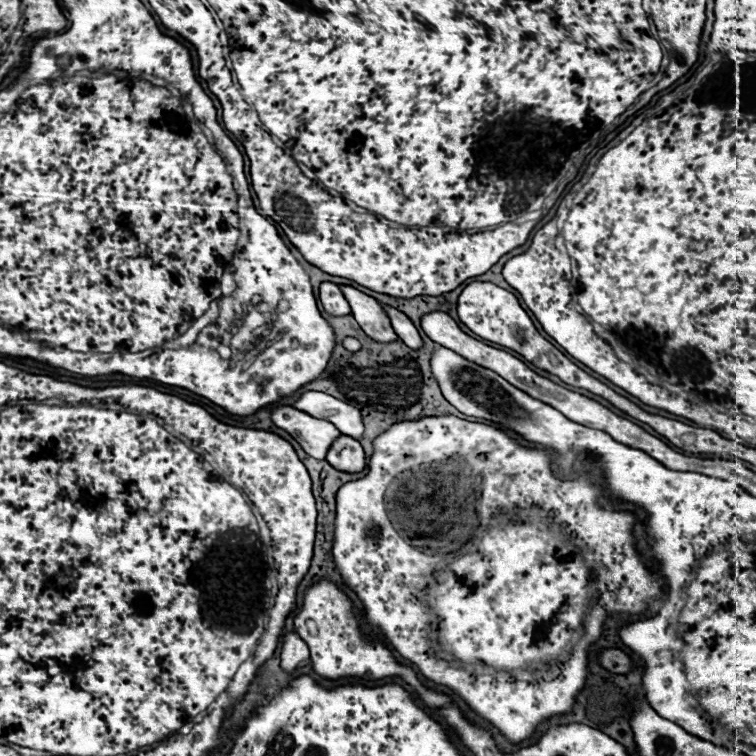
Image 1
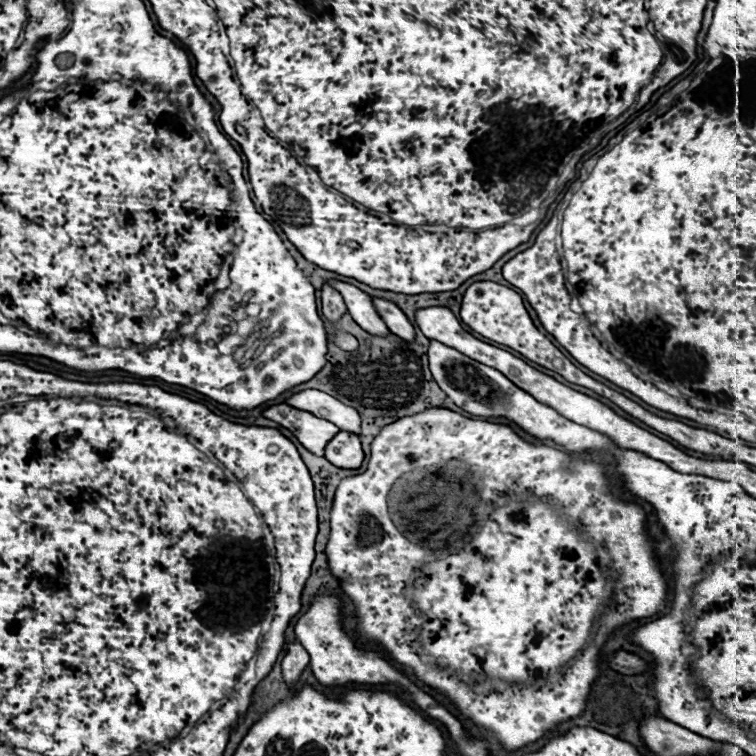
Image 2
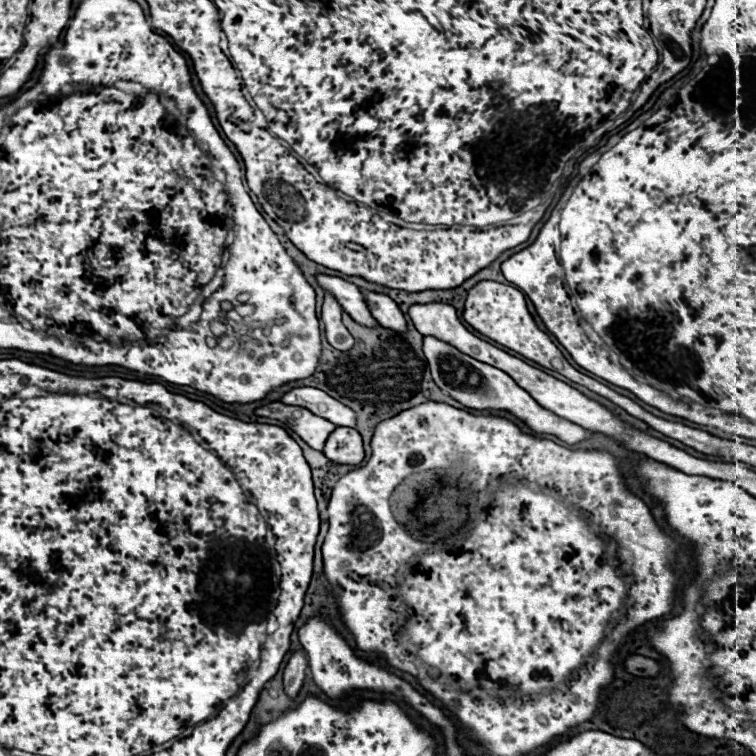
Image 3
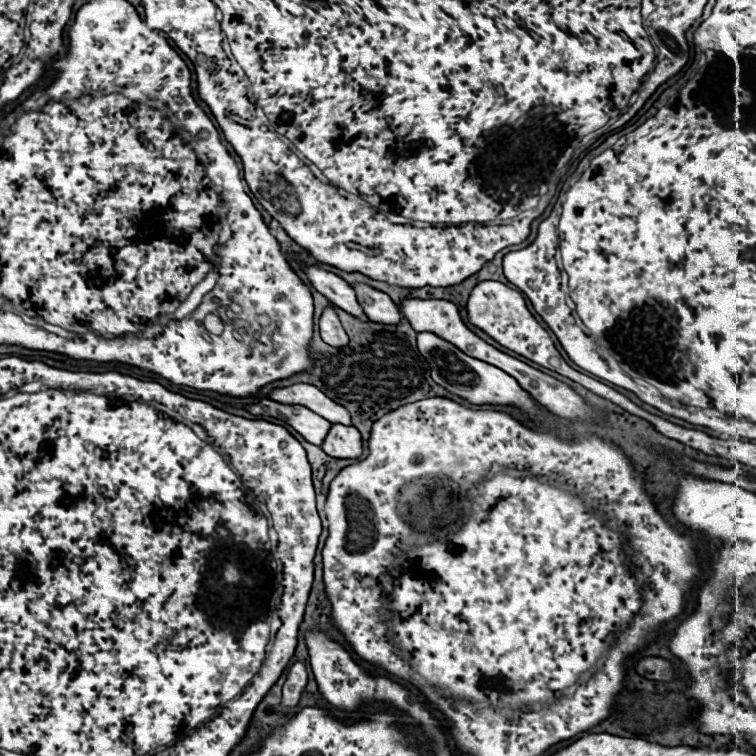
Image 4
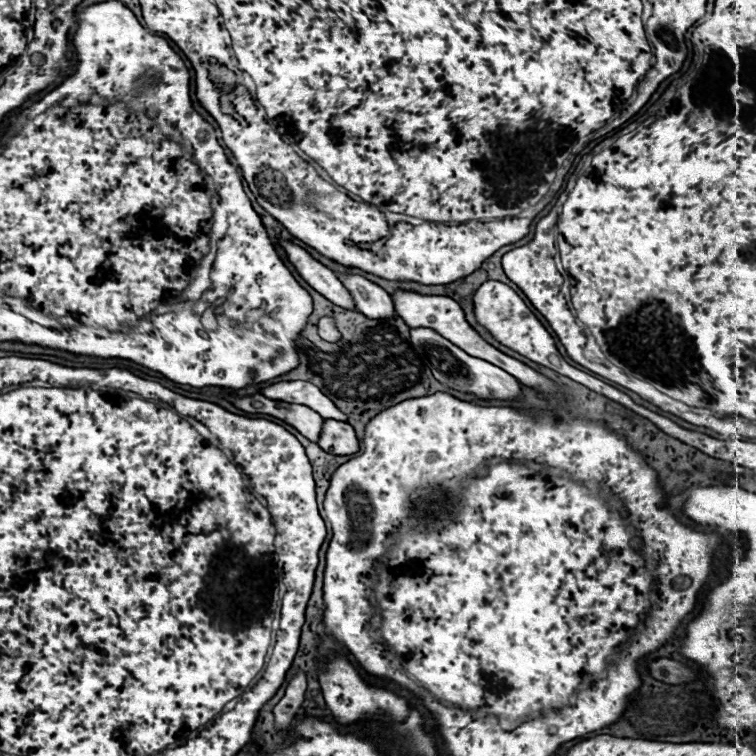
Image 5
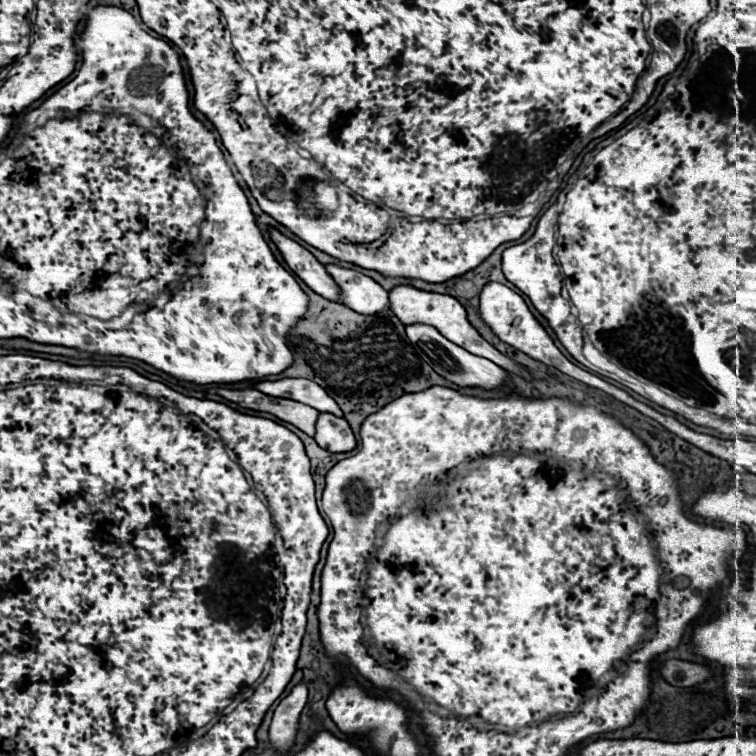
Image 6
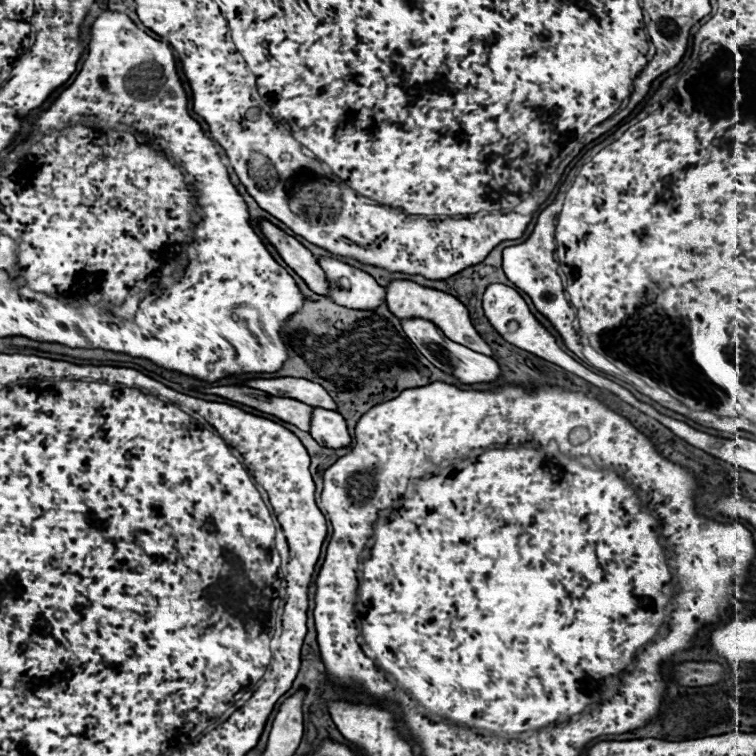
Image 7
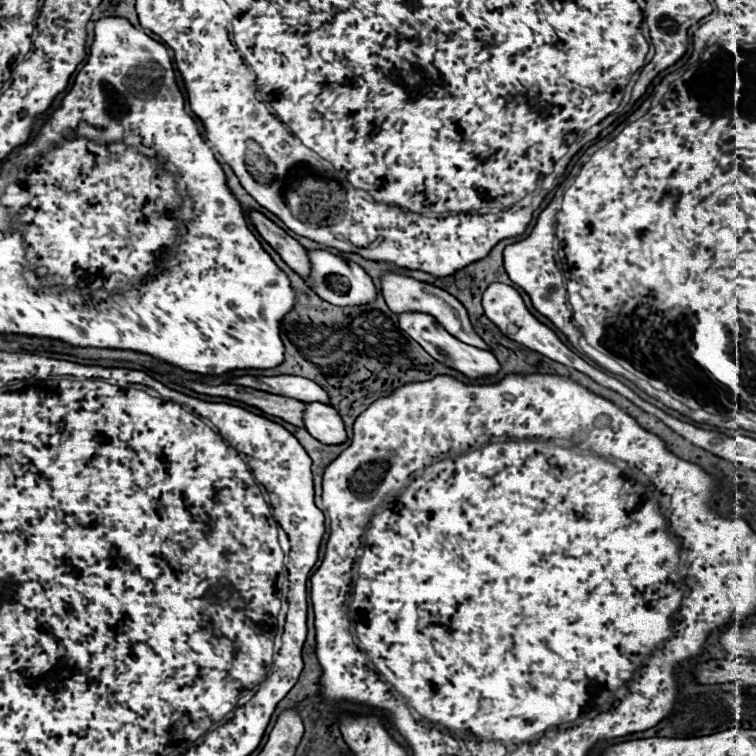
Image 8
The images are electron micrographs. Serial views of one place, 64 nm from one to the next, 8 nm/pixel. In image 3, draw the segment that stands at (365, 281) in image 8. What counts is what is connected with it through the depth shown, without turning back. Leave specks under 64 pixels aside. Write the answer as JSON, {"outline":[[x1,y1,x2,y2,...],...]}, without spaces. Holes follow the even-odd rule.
{"outline":[[360,290,366,306,370,310,370,314,378,320,380,326,384,328,392,328,396,332,404,332,406,330,406,320,404,320,404,312,398,308,398,304,386,296,386,294,378,294,378,292,370,292,370,290]]}

